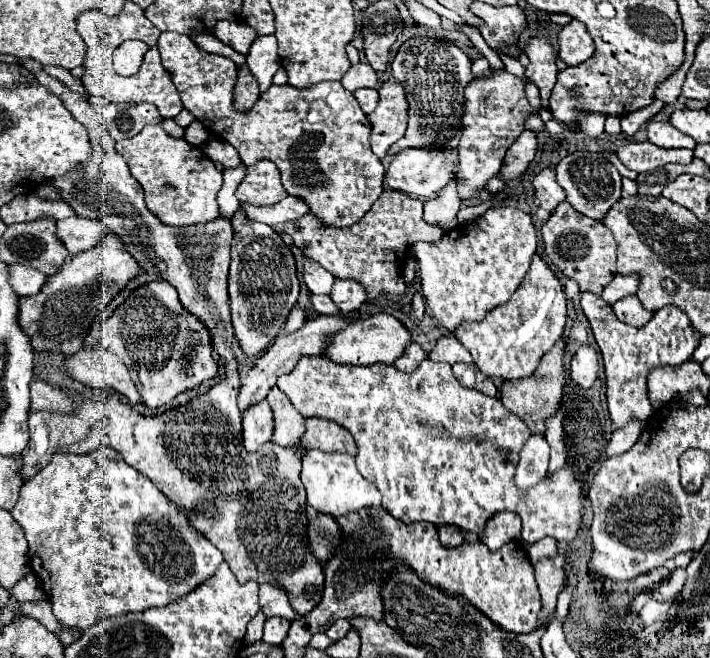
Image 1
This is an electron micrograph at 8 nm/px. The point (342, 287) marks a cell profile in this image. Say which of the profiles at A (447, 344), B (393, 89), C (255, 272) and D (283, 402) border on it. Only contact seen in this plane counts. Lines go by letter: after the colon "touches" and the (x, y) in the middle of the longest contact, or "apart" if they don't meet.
A: apart
B: apart
C: apart
D: apart

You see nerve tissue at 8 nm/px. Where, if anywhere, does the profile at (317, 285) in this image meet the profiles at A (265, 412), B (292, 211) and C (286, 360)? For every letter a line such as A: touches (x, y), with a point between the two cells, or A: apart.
A: apart
B: apart
C: apart

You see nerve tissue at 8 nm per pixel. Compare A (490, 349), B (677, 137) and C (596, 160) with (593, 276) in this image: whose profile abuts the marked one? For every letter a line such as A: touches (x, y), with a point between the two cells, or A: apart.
A: touches (549, 264)
B: apart
C: touches (582, 213)

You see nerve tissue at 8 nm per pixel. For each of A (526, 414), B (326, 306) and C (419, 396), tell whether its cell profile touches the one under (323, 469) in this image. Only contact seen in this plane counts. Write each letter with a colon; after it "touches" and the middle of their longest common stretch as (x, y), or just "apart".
A: apart
B: apart
C: touches (368, 480)

